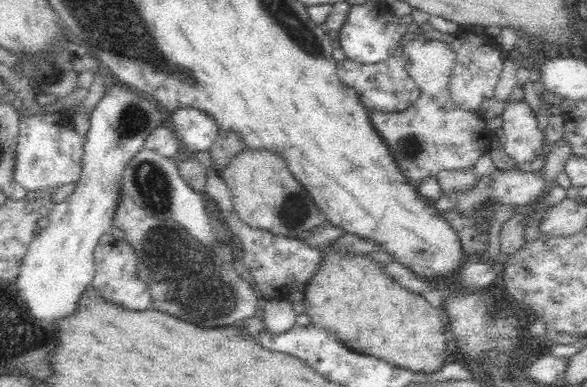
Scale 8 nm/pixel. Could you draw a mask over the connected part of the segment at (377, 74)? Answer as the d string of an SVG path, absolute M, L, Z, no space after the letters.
M467 26L467 28L461 28L457 30L457 34L447 34L447 32L437 32L437 30L431 30L431 32L405 32L399 40L399 46L397 50L393 52L391 58L387 58L385 62L379 62L379 64L359 64L359 62L351 62L351 60L341 60L337 62L337 74L339 74L339 80L353 88L357 92L357 96L361 98L361 102L369 108L369 110L375 110L375 112L399 112L399 110L407 110L413 102L417 102L421 98L421 90L417 88L417 84L413 82L413 78L407 74L405 70L405 64L403 64L403 46L409 42L409 40L421 40L421 38L429 38L429 40L441 40L441 42L447 42L447 46L451 46L457 54L455 58L455 66L453 66L453 72L451 72L451 78L449 78L449 98L453 104L457 104L459 108L467 110L467 112L479 112L481 110L481 104L495 98L495 86L501 78L501 72L503 72L503 66L505 62L511 58L511 54L503 52L497 48L497 36L489 36L487 32L483 36L475 36L473 34L473 28Z

